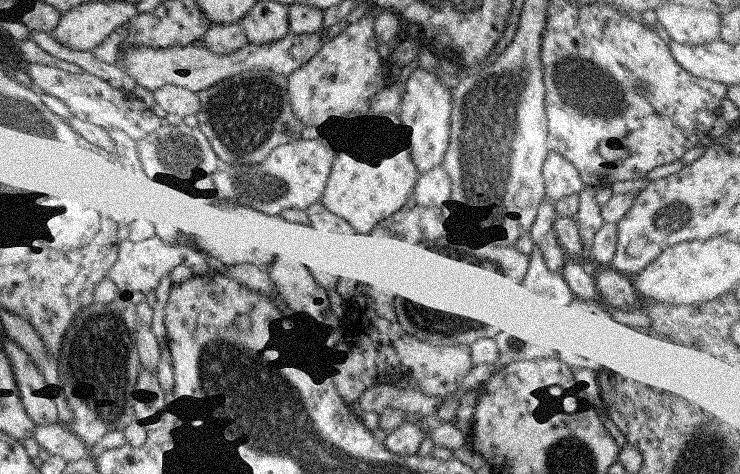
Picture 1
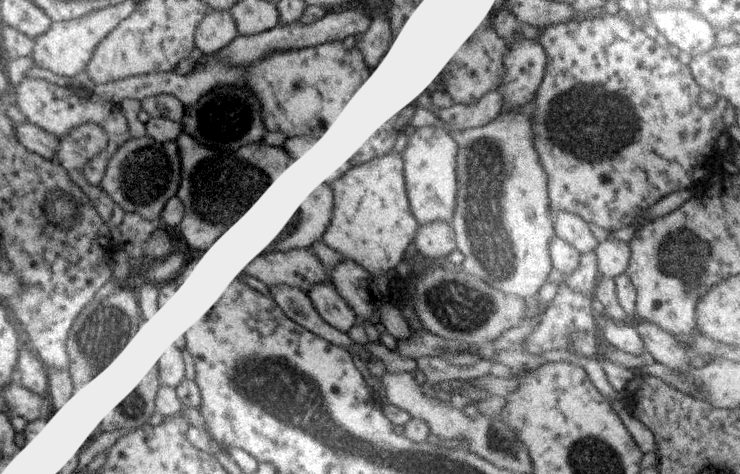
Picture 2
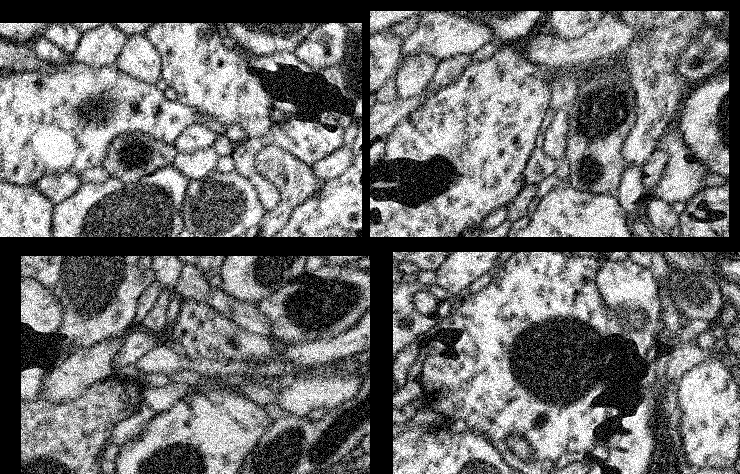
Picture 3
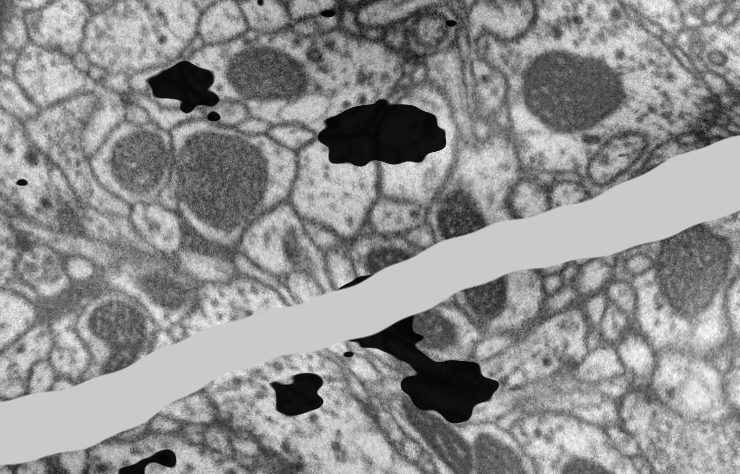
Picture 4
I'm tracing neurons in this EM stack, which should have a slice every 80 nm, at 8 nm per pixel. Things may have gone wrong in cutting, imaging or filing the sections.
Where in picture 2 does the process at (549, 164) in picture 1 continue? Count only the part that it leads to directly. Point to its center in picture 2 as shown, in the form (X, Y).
(569, 227)

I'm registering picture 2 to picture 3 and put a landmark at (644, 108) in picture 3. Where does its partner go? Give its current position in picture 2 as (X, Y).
(64, 329)

